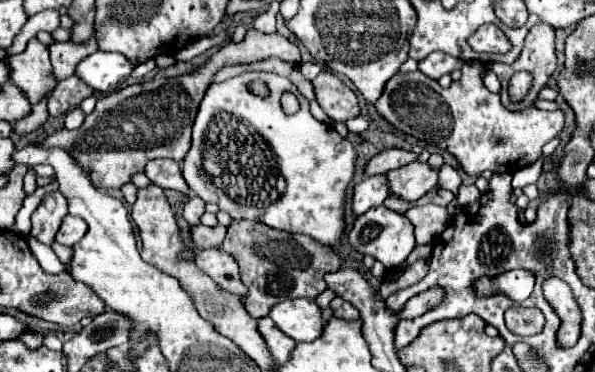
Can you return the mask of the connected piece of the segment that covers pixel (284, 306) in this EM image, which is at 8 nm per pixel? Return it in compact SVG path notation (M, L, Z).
M284 300L276 304L268 316L284 334L296 342L312 342L322 334L324 320L320 318L320 308L312 300Z

